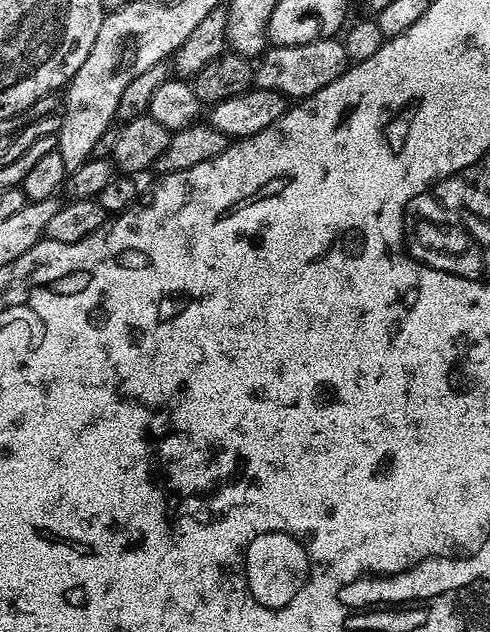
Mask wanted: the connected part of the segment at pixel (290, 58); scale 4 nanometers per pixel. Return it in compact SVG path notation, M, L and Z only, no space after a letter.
M331 37L317 39L306 45L271 46L262 52L252 71L252 83L263 91L278 91L291 100L298 101L314 95L324 85L343 74L348 66L346 50L341 40Z

